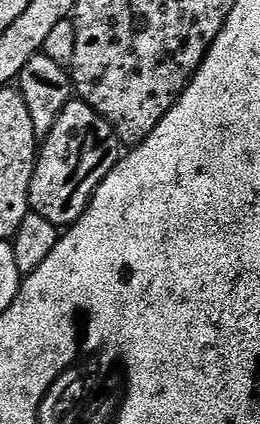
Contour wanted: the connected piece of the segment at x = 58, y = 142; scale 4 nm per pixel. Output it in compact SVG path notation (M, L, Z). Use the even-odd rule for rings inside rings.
M81 99L69 100L38 150L34 174L30 180L31 210L44 215L44 219L53 225L73 225L90 205L99 183L120 160L118 145L120 138L116 130L91 105Z

